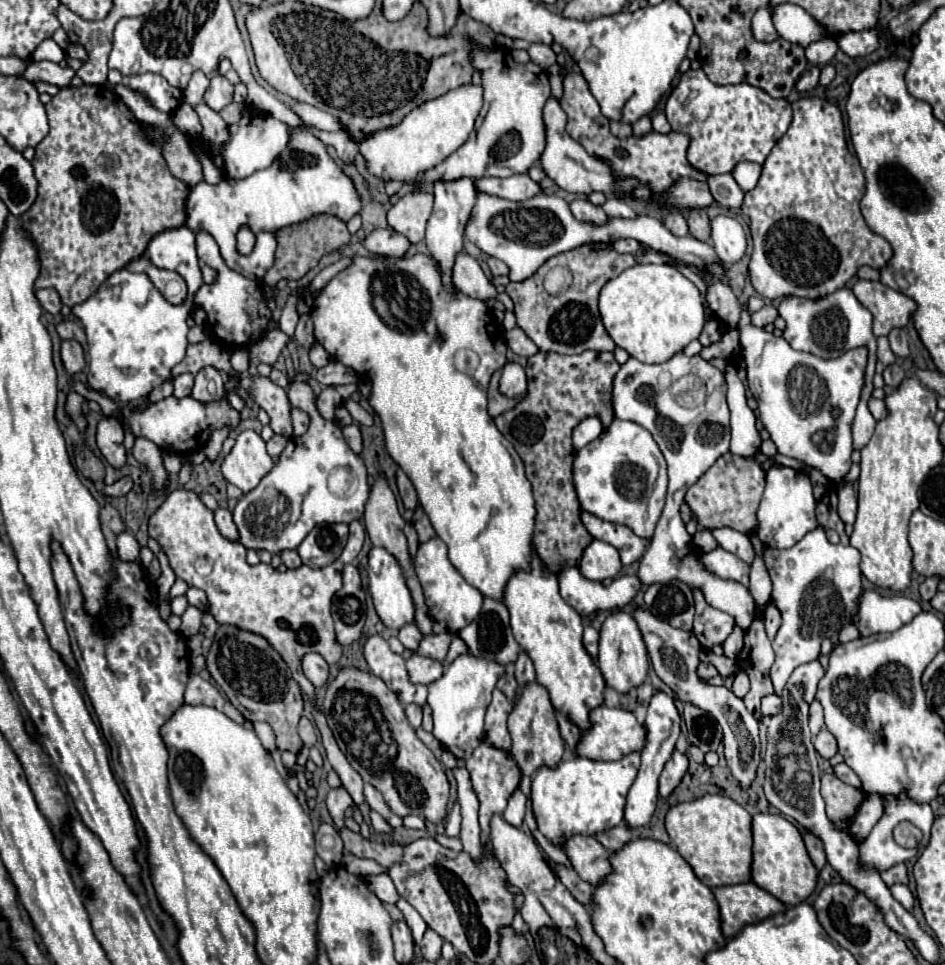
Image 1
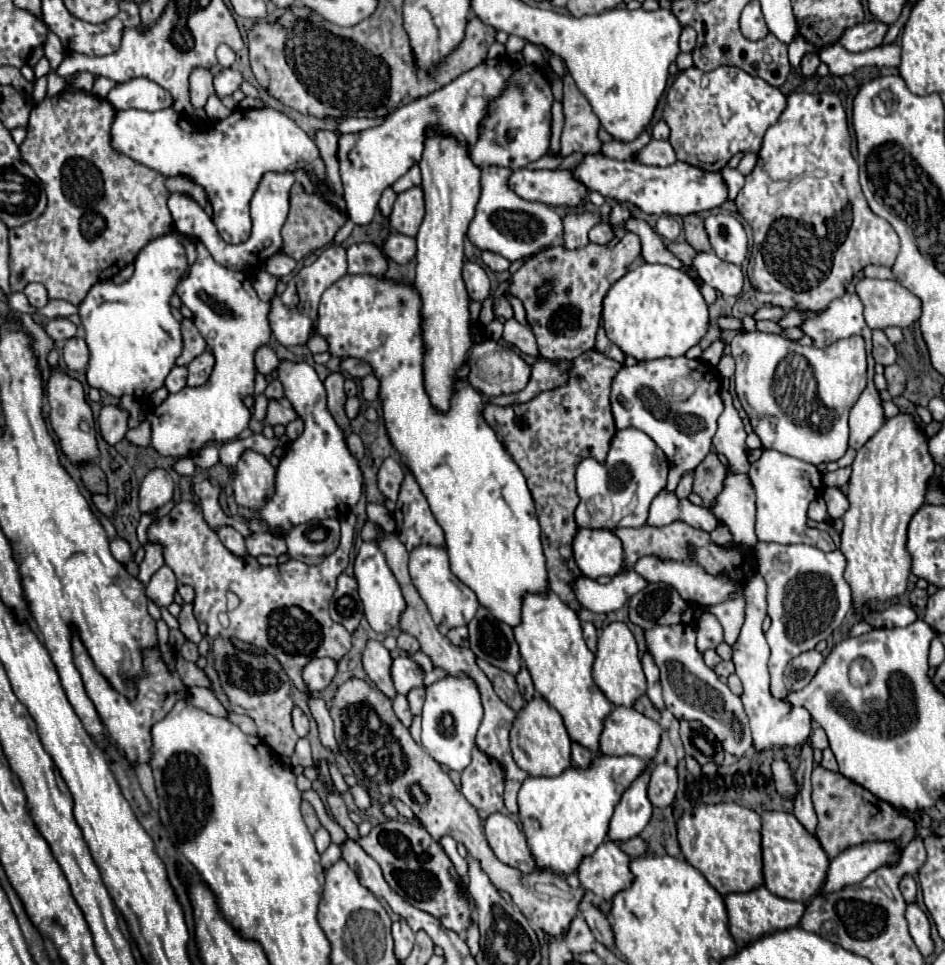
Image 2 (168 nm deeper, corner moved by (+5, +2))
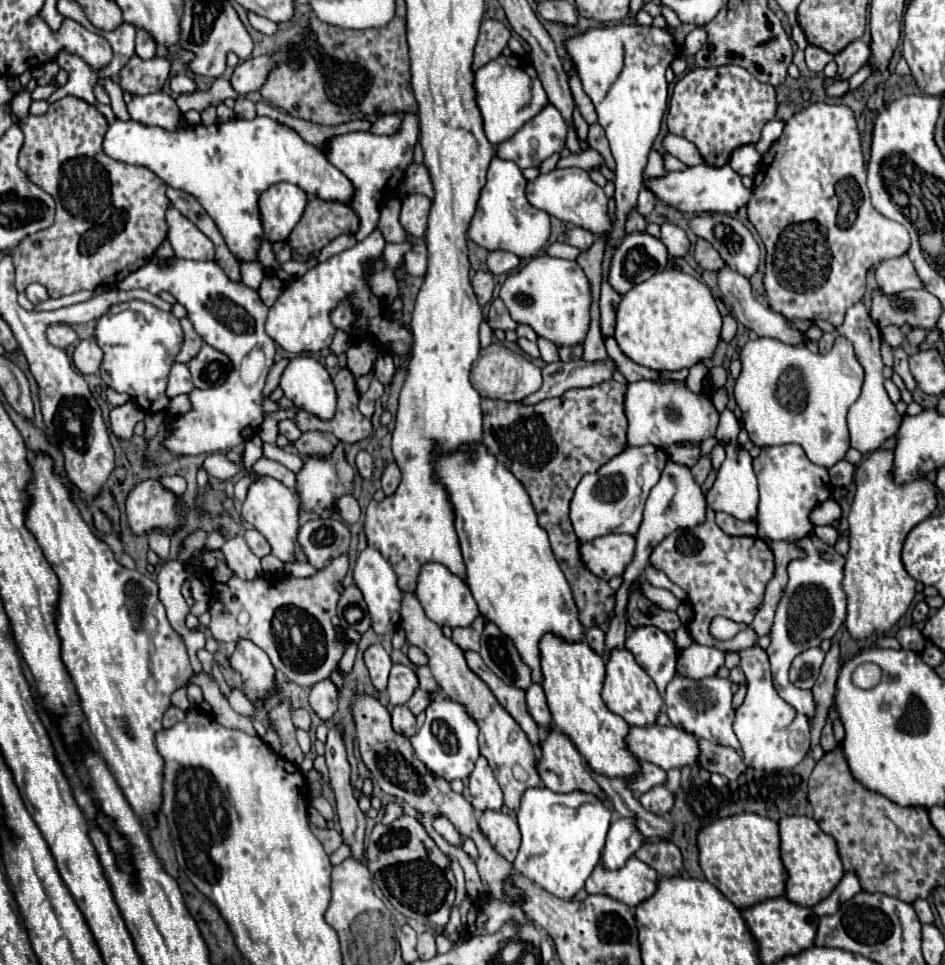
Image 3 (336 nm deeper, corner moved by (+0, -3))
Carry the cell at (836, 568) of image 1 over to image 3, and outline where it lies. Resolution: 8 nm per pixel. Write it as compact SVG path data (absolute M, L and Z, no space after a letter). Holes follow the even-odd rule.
M806 536L806 538L798 540L798 544L806 550L808 556L802 560L794 560L788 566L790 582L784 592L784 598L778 604L774 626L770 632L772 642L766 650L766 654L770 658L772 680L774 680L776 692L798 712L812 718L816 712L816 702L814 702L812 690L796 688L788 680L788 668L790 668L794 656L798 656L802 650L808 650L812 646L820 646L822 640L832 640L836 630L842 626L842 622L846 618L846 594L842 590L844 558L834 548L828 548L814 536ZM822 552L828 552L832 556L832 560L826 560L822 556Z

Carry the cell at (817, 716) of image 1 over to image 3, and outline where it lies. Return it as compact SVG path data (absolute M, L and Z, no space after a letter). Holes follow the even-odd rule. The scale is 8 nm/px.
M758 644L750 650L742 650L740 658L740 668L748 678L748 692L742 706L736 710L734 732L742 746L744 764L766 773L791 770L804 760L806 752L810 750L810 724L804 716L802 720L796 720L798 712L794 712L794 708L788 704L784 706L784 700L772 686L768 654Z

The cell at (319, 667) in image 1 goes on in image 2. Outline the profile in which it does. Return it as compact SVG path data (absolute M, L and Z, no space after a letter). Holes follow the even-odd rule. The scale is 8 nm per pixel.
M311 659L303 667L303 681L309 687L309 691L317 693L331 683L335 673L337 673L337 663L333 659Z

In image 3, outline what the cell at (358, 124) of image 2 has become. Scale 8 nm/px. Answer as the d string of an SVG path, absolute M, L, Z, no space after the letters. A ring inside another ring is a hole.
M386 114L386 116L380 116L378 120L374 120L370 132L372 134L386 134L386 136L392 136L400 130L400 124L402 124L402 118L398 114Z

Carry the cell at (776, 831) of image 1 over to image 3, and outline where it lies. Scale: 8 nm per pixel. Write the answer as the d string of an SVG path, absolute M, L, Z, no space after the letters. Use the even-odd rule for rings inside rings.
M786 816L780 820L780 850L782 850L782 862L788 870L788 882L786 882L786 898L794 904L812 908L820 900L828 898L836 884L844 876L844 868L838 856L838 848L832 836L824 834L814 818L808 816Z

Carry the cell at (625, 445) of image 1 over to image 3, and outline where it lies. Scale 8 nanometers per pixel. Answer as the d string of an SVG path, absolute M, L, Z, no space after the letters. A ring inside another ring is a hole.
M652 444L640 448L628 446L622 454L606 462L598 472L586 474L576 486L574 498L570 502L570 520L578 540L590 542L610 532L636 534L642 522L642 510L648 498L648 490L658 482L666 458L666 452L658 450Z

